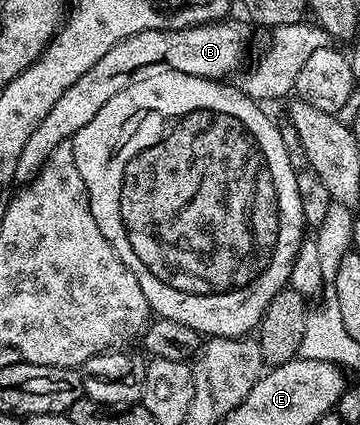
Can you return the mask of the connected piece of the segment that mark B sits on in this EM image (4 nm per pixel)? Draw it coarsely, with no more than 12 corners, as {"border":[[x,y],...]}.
{"border":[[246,21],[146,30],[65,88],[17,160],[32,182],[57,144],[144,72],[216,80],[247,54]]}

